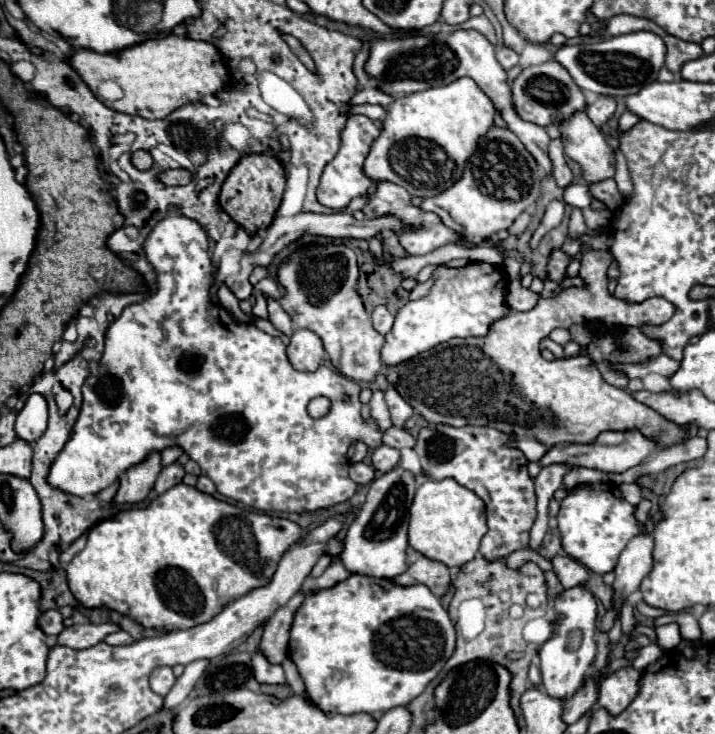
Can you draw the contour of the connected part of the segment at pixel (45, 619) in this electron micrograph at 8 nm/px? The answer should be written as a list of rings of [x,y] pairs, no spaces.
[[[45,610],[39,616],[39,628],[49,634],[49,636],[57,636],[65,626],[63,626],[63,616],[59,610]]]

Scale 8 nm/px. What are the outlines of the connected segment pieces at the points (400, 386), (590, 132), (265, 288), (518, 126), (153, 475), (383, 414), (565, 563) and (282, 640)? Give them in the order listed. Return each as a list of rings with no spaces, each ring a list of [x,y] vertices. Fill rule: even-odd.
[[[589,250],[581,258],[581,278],[585,280],[585,288],[569,288],[559,292],[553,298],[539,298],[535,308],[527,312],[515,312],[509,310],[503,318],[495,320],[491,324],[491,330],[487,336],[473,336],[473,338],[453,338],[449,342],[443,342],[435,346],[433,350],[427,350],[407,362],[401,362],[399,366],[391,366],[387,380],[399,390],[399,394],[429,422],[429,424],[451,424],[451,426],[491,426],[499,432],[515,434],[519,438],[533,438],[545,446],[555,444],[591,444],[599,432],[645,432],[645,436],[651,436],[659,448],[669,448],[675,444],[681,444],[689,438],[689,432],[685,426],[671,424],[665,416],[659,416],[653,408],[647,408],[645,404],[639,404],[629,392],[623,392],[603,380],[603,374],[597,370],[592,361],[609,361],[621,364],[638,364],[657,358],[663,352],[663,344],[659,340],[651,340],[645,336],[639,326],[643,324],[665,324],[675,308],[665,298],[651,298],[643,300],[643,304],[627,304],[627,300],[620,300],[607,290],[607,268],[613,262],[613,256],[609,250]],[[581,322],[609,322],[626,327],[620,334],[619,340],[627,342],[627,350],[620,350],[615,346],[615,336],[604,333],[595,336],[591,341],[591,352],[587,356],[577,356],[569,360],[555,360],[547,362],[539,354],[539,340],[543,340],[550,332],[557,328],[569,328],[571,324]]]
[[[575,112],[569,120],[561,122],[559,128],[565,154],[581,166],[587,186],[615,176],[615,154],[585,112]]]
[[[263,278],[255,288],[261,290],[263,294],[267,294],[273,300],[281,300],[283,298],[283,290],[277,286],[277,282],[273,278]]]
[[[457,30],[453,34],[435,34],[433,38],[431,36],[417,36],[417,38],[403,38],[403,40],[373,40],[371,42],[371,56],[369,56],[369,64],[365,64],[365,70],[377,78],[379,82],[379,90],[383,90],[385,94],[411,94],[411,92],[421,92],[421,90],[427,90],[427,88],[437,88],[437,86],[445,86],[445,84],[451,84],[463,76],[469,76],[473,78],[479,88],[491,98],[491,102],[495,104],[495,108],[499,110],[501,118],[505,120],[507,128],[511,132],[515,132],[515,136],[523,142],[523,146],[529,150],[529,154],[537,160],[537,164],[545,170],[547,176],[553,176],[553,164],[549,160],[549,154],[547,154],[547,148],[549,148],[549,134],[545,132],[545,128],[537,126],[537,124],[531,124],[527,120],[523,120],[517,112],[515,112],[515,106],[511,104],[511,86],[507,82],[507,72],[501,68],[501,64],[497,62],[495,58],[495,48],[493,44],[477,30]]]
[[[151,454],[145,462],[133,466],[119,476],[119,490],[111,504],[139,504],[151,492],[161,472],[161,454]]]
[[[375,390],[375,392],[373,392],[369,406],[371,406],[371,416],[373,416],[373,420],[379,424],[379,428],[381,428],[381,430],[391,428],[387,404],[385,404],[385,398],[383,398],[383,392],[381,392],[381,390]]]
[[[555,556],[553,558],[553,568],[555,568],[555,574],[559,576],[559,580],[565,588],[575,588],[579,584],[587,586],[589,584],[587,568],[581,562],[577,562],[569,556]]]
[[[301,592],[295,594],[263,626],[263,636],[261,636],[257,650],[263,652],[263,656],[267,656],[267,660],[271,660],[271,664],[281,664],[287,656],[289,628],[293,622],[293,614],[299,608],[299,604],[303,602],[303,598],[305,598],[305,594],[301,594]]]

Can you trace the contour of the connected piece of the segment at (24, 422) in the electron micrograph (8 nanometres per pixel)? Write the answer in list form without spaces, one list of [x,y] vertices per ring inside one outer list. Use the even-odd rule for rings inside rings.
[[[41,394],[29,396],[25,408],[19,412],[15,422],[15,432],[19,440],[33,444],[47,428],[47,402]]]

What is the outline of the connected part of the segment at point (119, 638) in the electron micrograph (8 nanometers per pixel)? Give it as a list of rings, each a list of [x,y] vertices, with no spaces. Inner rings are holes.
[[[119,630],[119,632],[113,632],[111,636],[105,636],[105,642],[111,646],[125,646],[125,644],[131,644],[133,638],[127,632]]]

